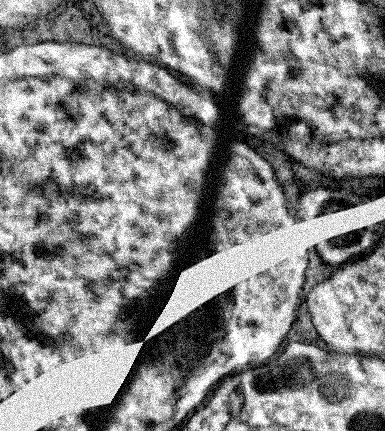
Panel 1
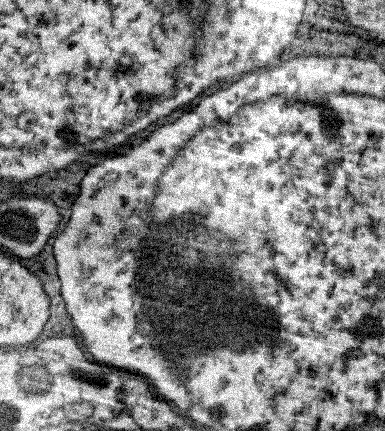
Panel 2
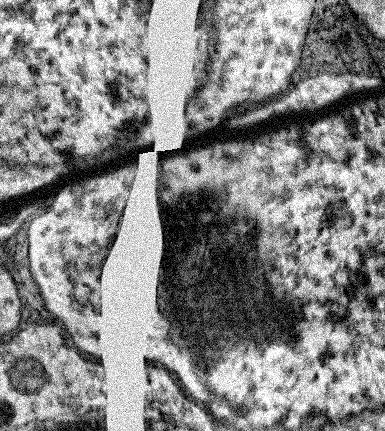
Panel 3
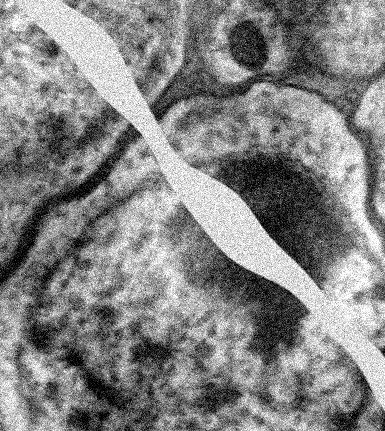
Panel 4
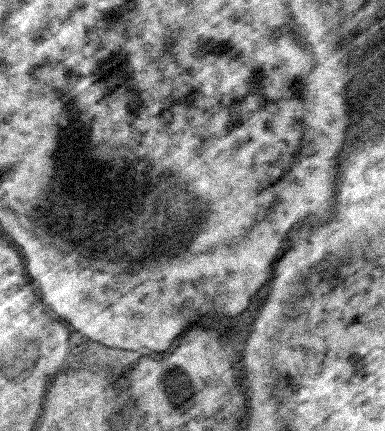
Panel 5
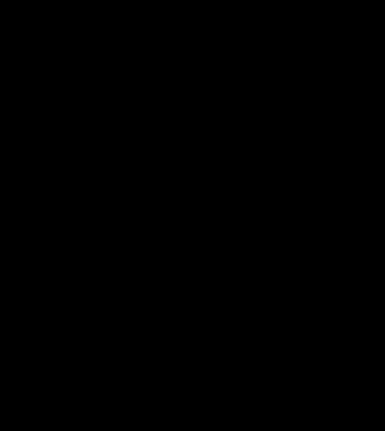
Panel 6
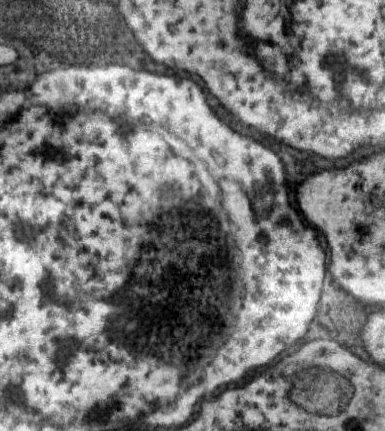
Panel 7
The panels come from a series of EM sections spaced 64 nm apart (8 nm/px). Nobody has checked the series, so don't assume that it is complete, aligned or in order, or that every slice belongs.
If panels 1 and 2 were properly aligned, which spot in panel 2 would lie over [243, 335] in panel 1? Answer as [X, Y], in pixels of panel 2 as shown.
[119, 329]

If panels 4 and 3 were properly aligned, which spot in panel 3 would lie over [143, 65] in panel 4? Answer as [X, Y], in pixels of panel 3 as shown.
[71, 143]

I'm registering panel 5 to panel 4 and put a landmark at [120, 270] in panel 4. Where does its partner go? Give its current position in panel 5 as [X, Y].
[237, 163]

